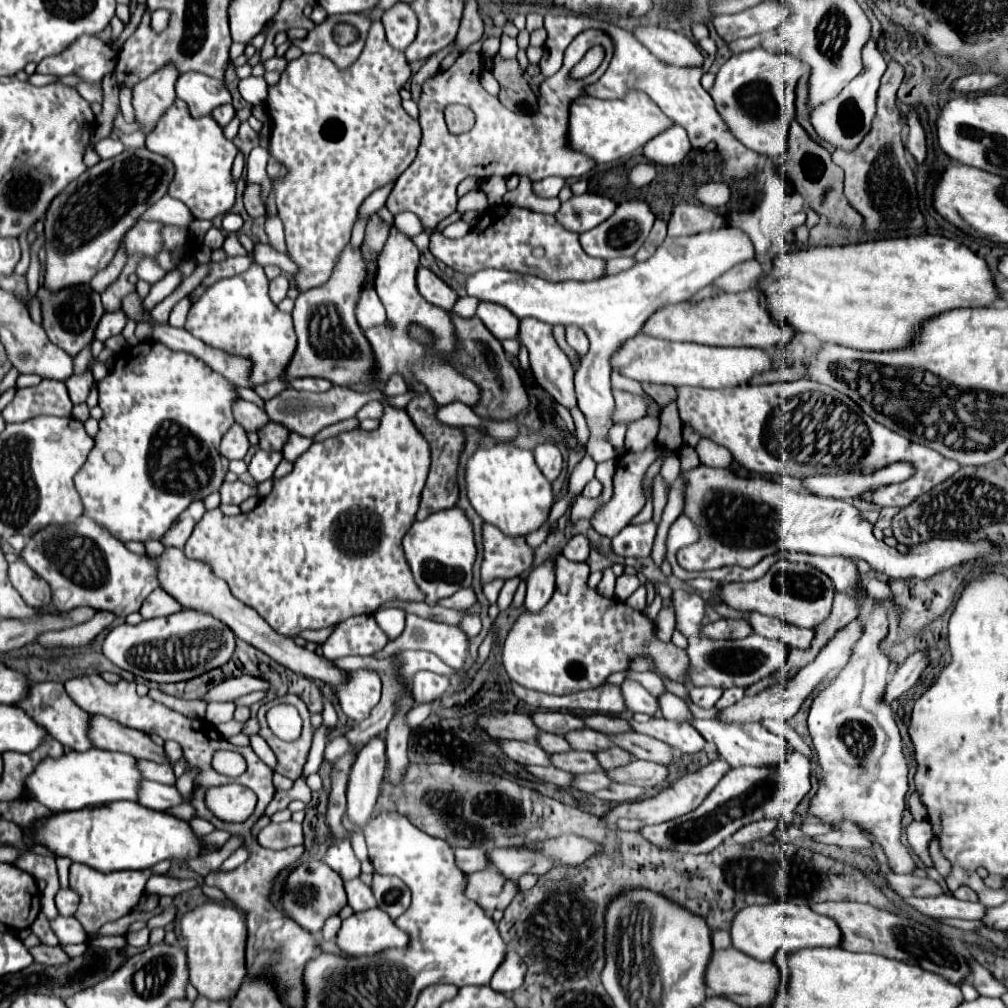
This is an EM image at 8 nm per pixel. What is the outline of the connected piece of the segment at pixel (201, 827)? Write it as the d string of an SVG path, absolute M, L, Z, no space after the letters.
M195 818L193 819L193 832L197 837L203 837L215 830L214 826L201 818Z

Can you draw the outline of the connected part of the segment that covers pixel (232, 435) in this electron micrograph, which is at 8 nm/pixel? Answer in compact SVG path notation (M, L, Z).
M231 425L231 429L223 435L221 439L221 455L227 459L243 459L247 455L249 449L249 441L245 435L245 429L241 425Z

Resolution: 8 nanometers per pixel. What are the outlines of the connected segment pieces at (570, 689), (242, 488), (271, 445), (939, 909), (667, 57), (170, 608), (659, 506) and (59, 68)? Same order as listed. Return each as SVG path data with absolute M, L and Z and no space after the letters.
M557 555L553 565L555 565L557 581L555 581L555 593L551 601L535 615L523 611L505 639L503 665L513 681L541 693L569 695L569 693L587 691L603 685L611 673L627 671L629 663L639 655L653 657L653 661L657 663L657 671L665 673L669 679L679 683L685 681L685 671L689 667L687 653L675 647L673 643L657 641L653 637L653 623L643 613L627 607L621 601L603 599L597 591L591 591L587 587L587 577L589 577L587 563L573 563L573 561L567 561L563 555Z
M239 479L235 483L223 483L221 485L221 505L241 505L249 497L261 499L257 485L251 487Z
M269 421L267 425L263 425L259 431L257 431L257 435L259 435L259 447L261 449L265 449L265 451L269 451L269 449L283 449L283 443L287 441L287 435L289 435L289 431L283 427L283 425L279 425L279 423L275 423L275 421Z
M939 895L939 897L929 897L929 899L907 899L909 905L913 905L917 911L931 915L931 917L939 917L939 919L947 919L947 917L955 917L955 919L983 919L987 913L987 907L981 903L965 903L959 899L953 899L951 895Z
M637 25L633 29L633 35L663 63L683 65L683 67L703 65L703 55L699 47L685 35L679 35L663 27L653 27L653 25L645 25L645 27Z
M155 589L143 603L141 607L141 615L143 619L155 619L155 617L167 617L167 615L173 615L177 611L181 611L183 607L169 595L165 593L163 589Z
M661 473L655 475L653 479L653 523L661 523L661 513L667 505L667 483L661 477Z
M79 37L61 55L45 57L37 65L37 73L43 75L77 75L83 83L95 85L115 67L117 55L99 37Z

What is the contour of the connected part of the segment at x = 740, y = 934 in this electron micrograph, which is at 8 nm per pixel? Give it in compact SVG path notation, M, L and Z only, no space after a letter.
M773 901L771 905L751 905L741 909L733 919L731 939L735 949L759 961L773 961L777 951L785 951L785 955L791 955L807 947L839 947L843 933L831 917L819 915L811 907Z

